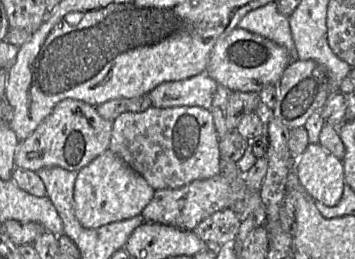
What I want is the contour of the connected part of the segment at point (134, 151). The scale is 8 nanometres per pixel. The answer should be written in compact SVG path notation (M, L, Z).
M149 106L140 112L124 112L112 121L109 147L127 165L138 172L154 189L179 188L192 181L220 174L219 137L210 110L199 106L157 108Z

